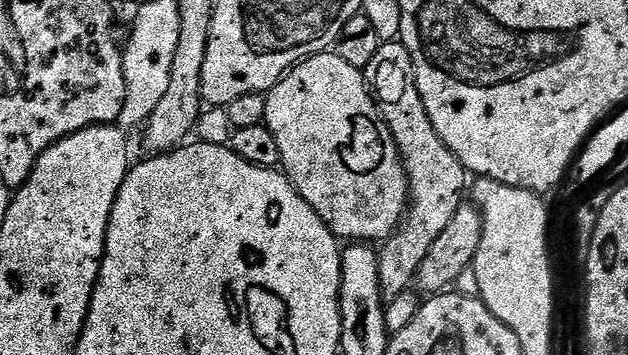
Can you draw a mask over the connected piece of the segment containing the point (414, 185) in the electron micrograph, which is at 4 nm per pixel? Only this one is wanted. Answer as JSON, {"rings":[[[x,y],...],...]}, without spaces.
{"rings":[[[397,39],[381,43],[378,55],[370,59],[366,80],[372,98],[380,109],[380,116],[394,135],[394,143],[404,161],[404,170],[408,172],[408,211],[399,229],[378,249],[380,291],[385,298],[391,299],[413,288],[422,259],[426,259],[426,255],[430,255],[430,247],[434,247],[434,239],[438,239],[450,219],[454,219],[454,211],[465,204],[466,170],[450,147],[438,139],[438,131],[434,131],[434,123],[430,123],[430,115],[426,115],[422,95],[418,95],[414,59],[410,59],[410,51],[406,51],[403,41]]]}

